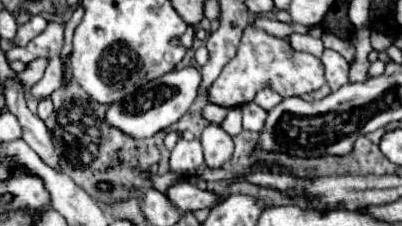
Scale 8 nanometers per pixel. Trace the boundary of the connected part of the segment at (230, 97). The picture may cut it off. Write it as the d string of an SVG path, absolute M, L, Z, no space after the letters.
M249 23L241 35L237 55L223 67L221 75L209 89L209 101L221 107L241 107L257 95L257 91L269 87L283 97L299 97L319 89L325 83L325 73L321 61L303 51L295 51L289 39L277 39L263 29Z

